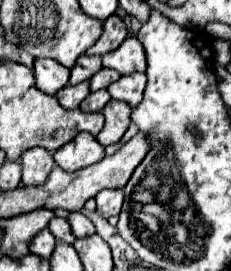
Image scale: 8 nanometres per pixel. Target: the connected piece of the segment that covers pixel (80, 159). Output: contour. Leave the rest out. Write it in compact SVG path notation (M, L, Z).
M88 132L78 134L72 142L56 150L54 154L54 162L66 172L86 168L88 164L96 164L102 158L104 158L104 146Z

